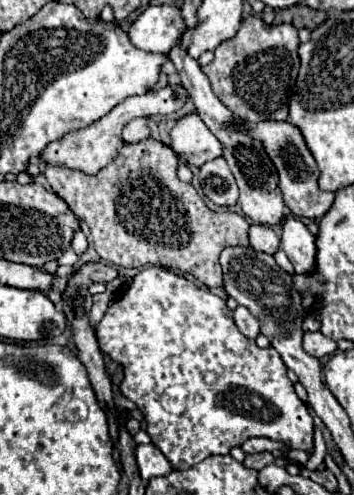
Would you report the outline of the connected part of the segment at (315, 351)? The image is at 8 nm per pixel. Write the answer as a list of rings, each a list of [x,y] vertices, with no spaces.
[[[315,331],[315,333],[305,333],[303,337],[303,347],[305,347],[305,353],[311,355],[311,357],[323,357],[323,355],[331,355],[337,351],[337,343],[329,337],[325,337],[321,331]]]

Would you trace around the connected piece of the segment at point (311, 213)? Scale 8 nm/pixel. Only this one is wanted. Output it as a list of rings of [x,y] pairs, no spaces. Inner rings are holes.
[[[263,121],[259,125],[249,125],[249,133],[251,133],[251,137],[259,137],[259,141],[263,141],[267,155],[273,159],[273,163],[279,171],[279,185],[283,191],[283,201],[289,207],[289,211],[297,217],[321,219],[331,209],[331,205],[335,201],[335,193],[325,193],[317,187],[319,169],[315,165],[311,151],[307,149],[299,129],[295,129],[289,121],[283,121],[283,123]]]

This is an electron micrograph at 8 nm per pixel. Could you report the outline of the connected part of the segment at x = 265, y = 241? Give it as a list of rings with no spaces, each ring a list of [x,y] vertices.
[[[251,225],[249,241],[255,251],[261,251],[267,255],[275,255],[281,245],[279,235],[271,227],[265,227],[265,225]]]

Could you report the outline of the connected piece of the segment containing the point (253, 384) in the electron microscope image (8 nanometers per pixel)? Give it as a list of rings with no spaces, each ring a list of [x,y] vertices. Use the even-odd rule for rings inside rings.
[[[163,267],[143,269],[107,309],[95,335],[99,349],[125,369],[121,393],[143,413],[151,441],[169,459],[173,469],[183,471],[211,455],[227,455],[251,437],[281,441],[289,449],[313,449],[313,417],[297,397],[281,355],[273,347],[259,349],[255,341],[243,337],[233,321],[233,311],[209,289],[201,289]],[[171,385],[181,385],[187,391],[185,409],[179,415],[169,413],[161,405],[161,397]]]

